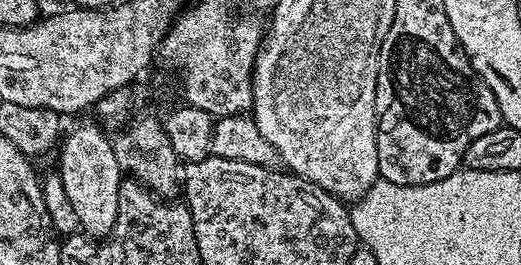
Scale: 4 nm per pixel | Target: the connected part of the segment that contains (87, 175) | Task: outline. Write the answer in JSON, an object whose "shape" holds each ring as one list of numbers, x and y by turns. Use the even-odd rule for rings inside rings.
{"shape":[[99,123,80,124,59,145,58,171,62,186,66,186,66,198,78,214,79,231,89,238,103,238,112,233,118,216,118,194,122,173,112,149,109,133]]}

